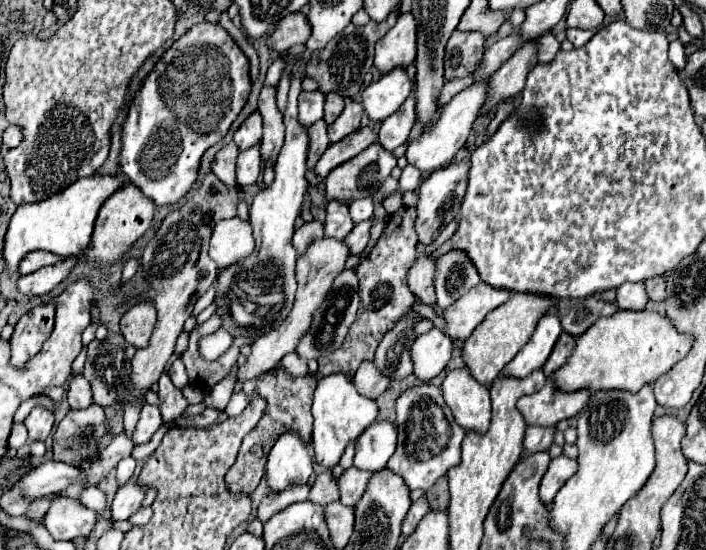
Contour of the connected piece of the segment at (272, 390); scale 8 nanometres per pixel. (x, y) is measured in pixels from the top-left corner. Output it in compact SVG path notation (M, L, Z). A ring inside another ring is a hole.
M282 366L266 372L258 384L256 384L256 392L260 396L266 396L268 400L268 412L266 416L258 422L258 426L248 432L244 436L242 448L238 452L238 460L236 464L230 468L230 472L226 474L226 488L230 492L238 492L238 494L250 494L256 490L260 478L264 476L266 470L266 460L268 454L274 446L274 442L278 440L280 434L284 432L296 432L298 436L302 436L302 440L308 444L312 438L312 414L310 414L310 406L312 406L312 396L316 390L316 376L302 376L296 378L292 374L288 374Z

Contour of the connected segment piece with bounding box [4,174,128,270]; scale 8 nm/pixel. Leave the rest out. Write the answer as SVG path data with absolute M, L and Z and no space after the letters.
M94 174L90 178L82 178L74 182L70 188L62 190L60 194L54 194L48 200L34 202L34 204L22 204L18 206L16 214L12 216L6 242L4 242L4 258L6 268L16 270L22 256L26 256L32 250L48 250L62 258L66 256L80 256L92 236L94 220L98 216L100 206L106 198L110 198L118 188L122 188L128 182L124 174Z

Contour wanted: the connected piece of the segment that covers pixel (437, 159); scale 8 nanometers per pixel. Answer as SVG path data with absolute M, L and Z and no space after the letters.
M488 80L482 82L482 84L472 84L464 92L454 96L454 100L450 100L450 106L446 104L442 108L442 114L440 114L438 122L432 124L428 130L424 130L416 140L406 144L406 154L404 156L406 156L408 164L416 166L418 170L422 170L426 174L430 174L436 168L442 168L444 164L448 164L454 158L454 154L464 146L464 142L466 142L466 138L472 130L472 124L478 118L478 112L484 104L486 88L488 88Z

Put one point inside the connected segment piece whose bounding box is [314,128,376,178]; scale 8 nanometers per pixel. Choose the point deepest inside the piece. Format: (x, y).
(335, 154)

